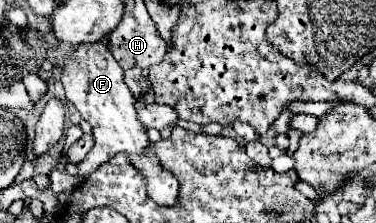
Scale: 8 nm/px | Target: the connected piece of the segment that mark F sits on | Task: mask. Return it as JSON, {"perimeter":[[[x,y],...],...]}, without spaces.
{"perimeter":[[[107,38],[95,44],[81,44],[77,50],[73,50],[67,58],[65,74],[61,80],[67,92],[67,102],[75,104],[75,108],[83,114],[83,118],[93,126],[93,136],[95,136],[95,146],[85,156],[85,160],[77,164],[79,178],[89,176],[111,156],[123,152],[129,156],[131,164],[137,170],[141,170],[141,174],[145,176],[147,196],[161,206],[177,206],[179,180],[169,170],[161,168],[161,162],[157,160],[157,156],[153,156],[153,150],[151,150],[153,142],[147,138],[147,128],[141,126],[141,122],[137,120],[137,112],[133,108],[135,104],[133,94],[123,82],[121,66],[117,64],[117,60],[111,56],[107,48]]]}

